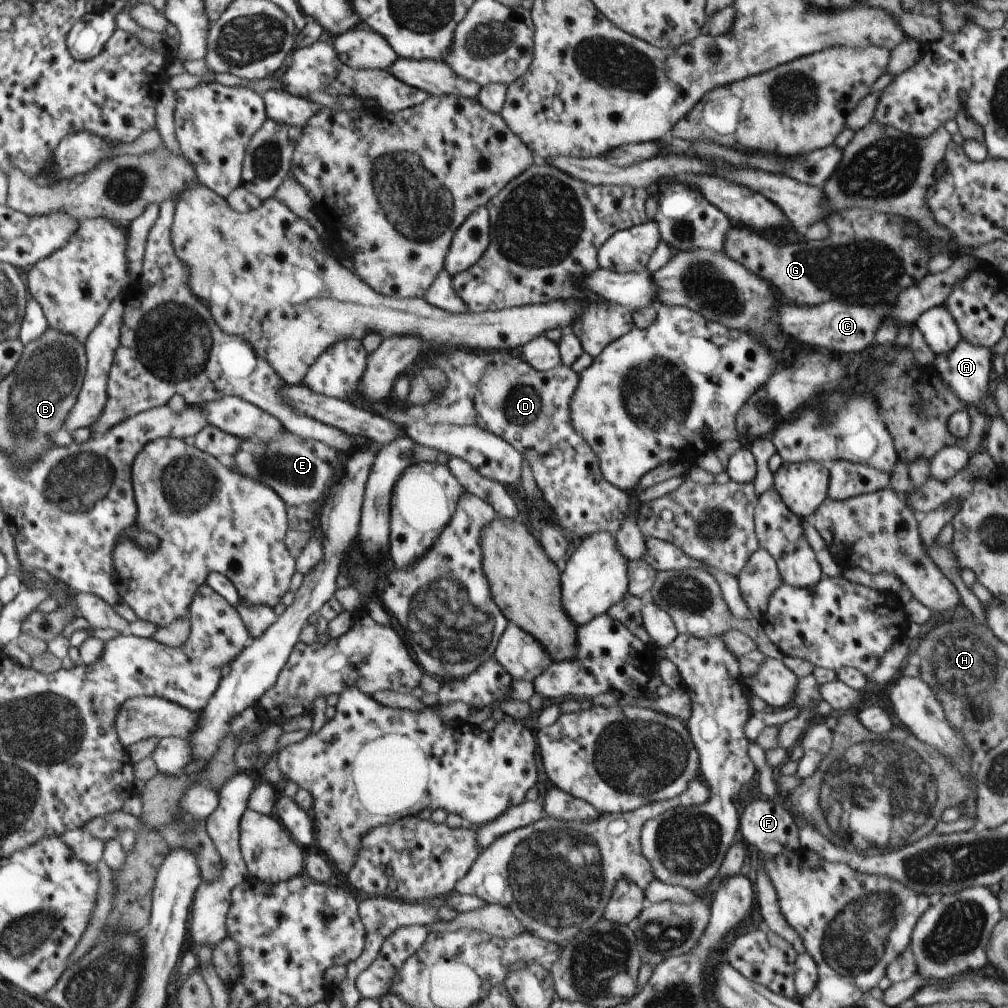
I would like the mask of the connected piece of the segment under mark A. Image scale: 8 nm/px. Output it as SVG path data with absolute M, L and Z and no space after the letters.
M961 338L951 351L936 355L933 361L943 382L947 384L946 388L954 391L957 397L969 407L982 409L990 418L1000 415L999 408L994 404L991 395L993 383L990 379L990 370L993 367L993 356L990 348L976 346Z

